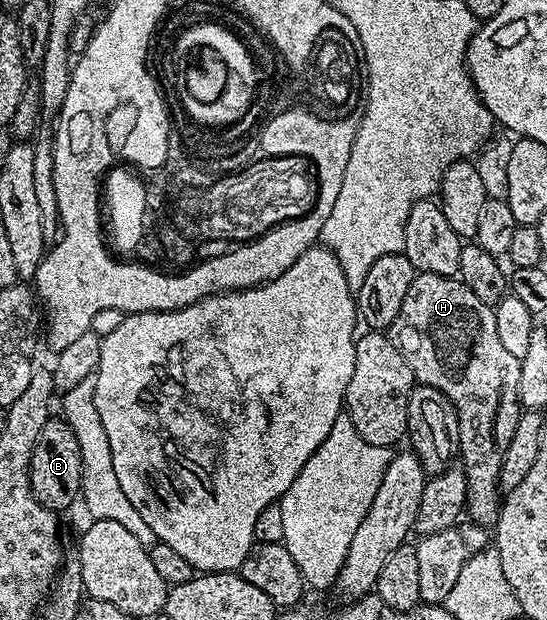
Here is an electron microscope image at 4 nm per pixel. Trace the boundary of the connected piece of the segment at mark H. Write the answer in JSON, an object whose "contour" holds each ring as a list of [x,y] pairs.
{"contour":[[[420,272],[416,275],[413,286],[409,286],[409,294],[405,294],[405,306],[401,306],[401,314],[397,314],[393,325],[393,339],[397,350],[401,350],[401,358],[405,358],[405,362],[409,362],[409,370],[413,370],[416,381],[441,390],[441,394],[445,394],[445,398],[449,398],[449,402],[455,408],[457,426],[459,427],[457,456],[460,461],[463,459],[461,467],[467,479],[467,506],[465,512],[468,517],[471,515],[471,520],[475,524],[494,525],[495,521],[499,519],[499,509],[501,507],[501,489],[499,487],[501,462],[503,461],[505,450],[513,438],[513,430],[517,430],[517,422],[521,415],[521,405],[519,403],[519,383],[521,382],[520,360],[513,358],[513,354],[509,354],[509,350],[505,350],[501,337],[497,334],[497,318],[495,317],[494,307],[481,302],[481,298],[477,298],[477,294],[473,294],[473,290],[469,290],[469,286],[465,286],[462,280],[455,276],[442,276],[441,274]]]}

